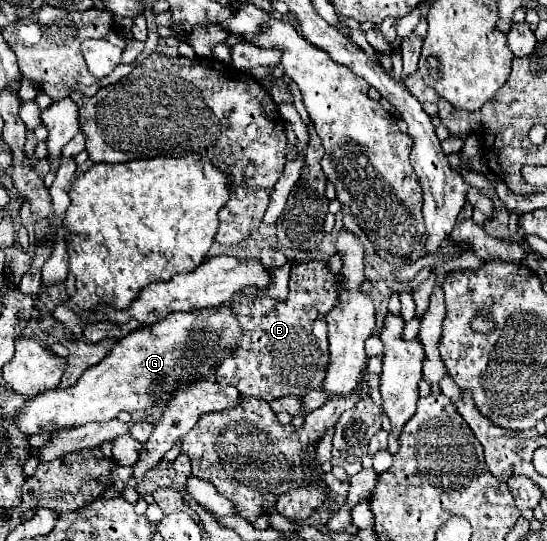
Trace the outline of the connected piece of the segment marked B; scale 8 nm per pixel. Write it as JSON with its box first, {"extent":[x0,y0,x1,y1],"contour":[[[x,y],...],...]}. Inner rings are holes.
{"extent":[215,262,335,402],"contour":[[[305,262],[297,264],[291,268],[291,278],[289,278],[289,296],[285,300],[275,300],[275,298],[259,298],[259,296],[245,296],[243,292],[235,294],[231,298],[233,312],[239,316],[239,322],[243,326],[243,338],[241,344],[237,346],[235,354],[227,356],[217,372],[215,378],[219,384],[231,384],[235,386],[241,394],[261,398],[265,402],[271,402],[281,396],[303,396],[313,388],[319,388],[323,384],[325,372],[327,372],[327,362],[329,362],[329,340],[327,340],[327,322],[325,316],[335,306],[335,276],[329,272],[327,262]]]}

